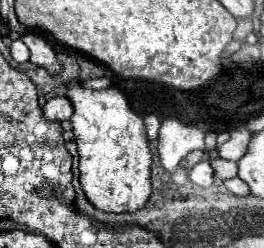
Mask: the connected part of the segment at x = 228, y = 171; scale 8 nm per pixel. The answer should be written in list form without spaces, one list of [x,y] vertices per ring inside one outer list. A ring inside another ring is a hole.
[[[214,157],[210,159],[212,163],[212,169],[214,173],[224,181],[224,179],[230,179],[230,177],[236,177],[236,163],[234,161],[224,161],[220,157]]]

